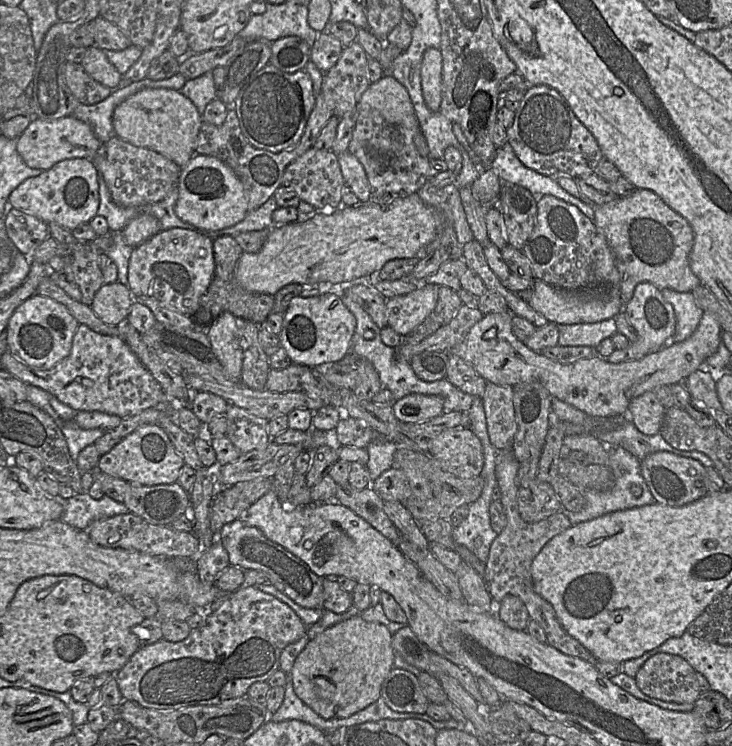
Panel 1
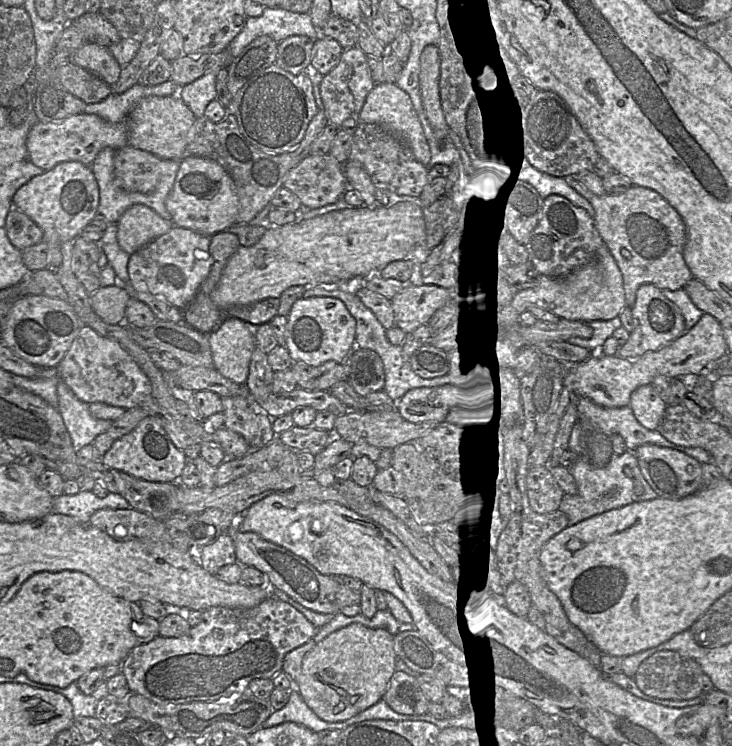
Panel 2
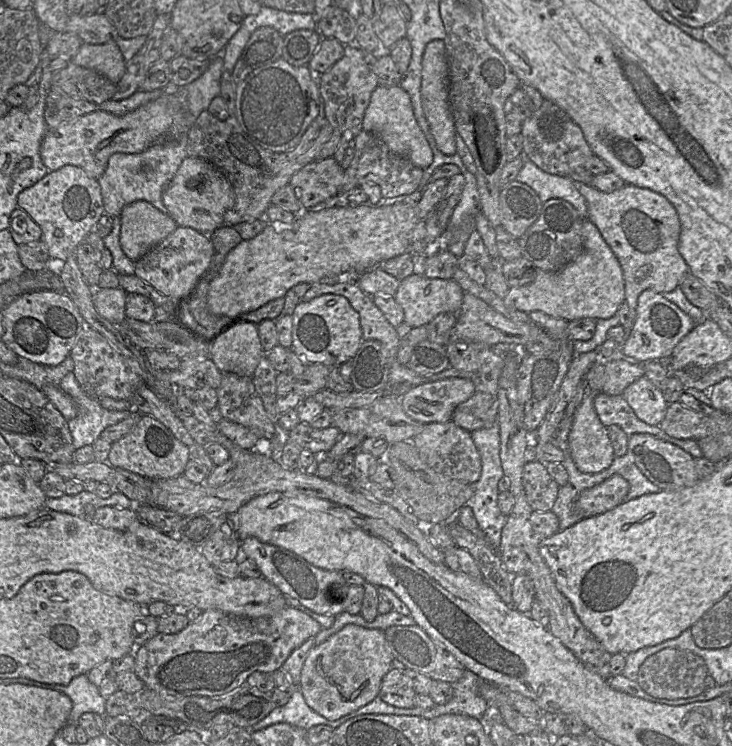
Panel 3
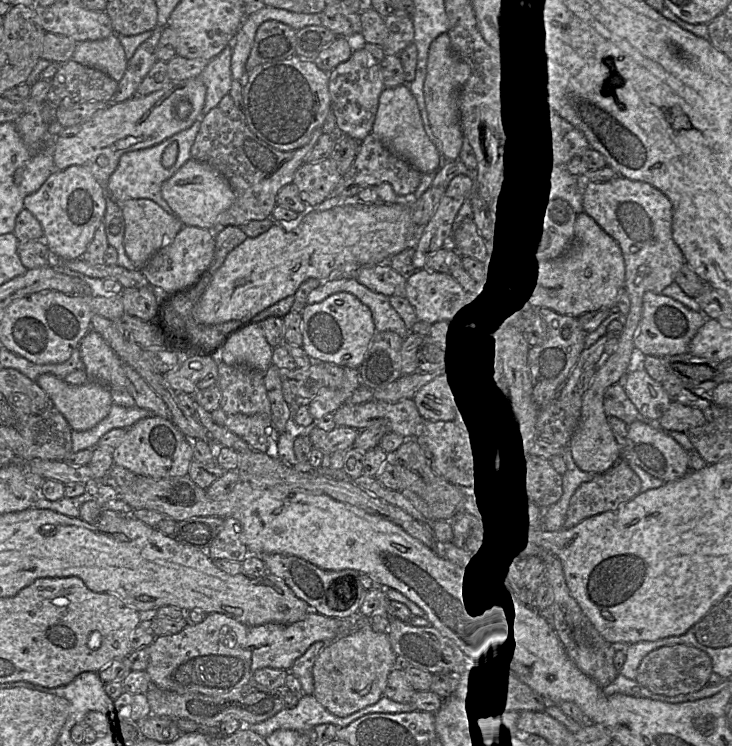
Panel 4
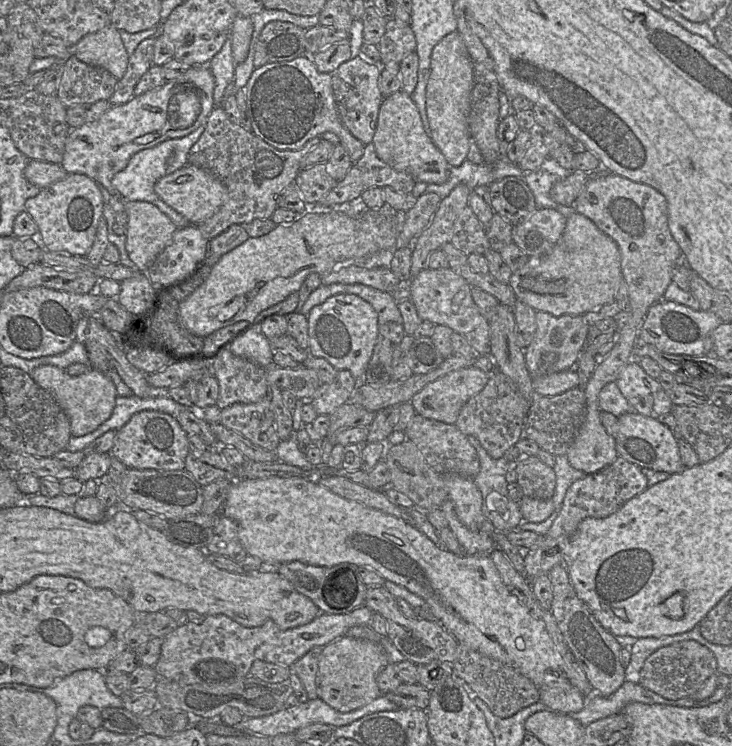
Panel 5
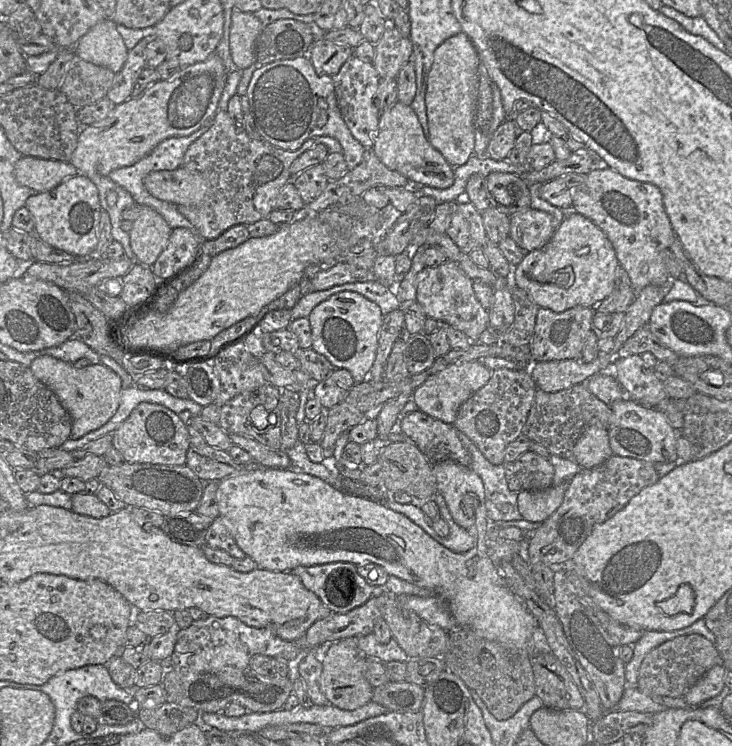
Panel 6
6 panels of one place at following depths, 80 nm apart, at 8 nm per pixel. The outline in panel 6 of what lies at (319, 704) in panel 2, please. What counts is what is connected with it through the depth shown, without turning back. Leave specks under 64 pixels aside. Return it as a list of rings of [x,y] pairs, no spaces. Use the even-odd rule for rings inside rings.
[[[355,639],[336,641],[329,648],[323,662],[320,689],[329,703],[342,710],[354,711],[372,701],[374,688],[364,676],[364,659]]]

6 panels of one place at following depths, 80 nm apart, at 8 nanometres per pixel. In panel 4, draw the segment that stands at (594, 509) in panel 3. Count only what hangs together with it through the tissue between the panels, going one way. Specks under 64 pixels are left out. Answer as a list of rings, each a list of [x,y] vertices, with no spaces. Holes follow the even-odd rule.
[[[621,458],[609,470],[596,474],[592,480],[582,483],[572,495],[564,529],[569,529],[579,524],[586,518],[616,509],[621,504],[629,501],[641,492],[641,480],[626,460]]]

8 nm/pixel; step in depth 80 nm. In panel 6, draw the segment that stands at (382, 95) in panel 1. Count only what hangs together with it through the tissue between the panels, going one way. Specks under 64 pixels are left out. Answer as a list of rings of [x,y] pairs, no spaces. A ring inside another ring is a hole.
[[[397,101],[383,111],[373,149],[385,166],[404,175],[408,180],[437,188],[450,187],[454,182],[454,167],[431,145],[410,105]]]

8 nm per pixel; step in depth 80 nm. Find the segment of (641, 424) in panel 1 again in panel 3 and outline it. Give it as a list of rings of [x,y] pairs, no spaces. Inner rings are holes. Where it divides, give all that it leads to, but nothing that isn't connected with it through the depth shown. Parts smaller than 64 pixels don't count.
[[[642,376],[625,388],[622,396],[636,417],[648,425],[658,426],[664,419],[668,403],[660,389],[646,376]]]

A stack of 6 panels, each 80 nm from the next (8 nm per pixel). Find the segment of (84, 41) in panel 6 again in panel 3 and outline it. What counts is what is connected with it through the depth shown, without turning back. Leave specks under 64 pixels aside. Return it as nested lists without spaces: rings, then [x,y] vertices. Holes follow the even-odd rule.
[[[114,40],[97,45],[83,43],[71,62],[101,74],[114,85],[125,72],[125,61]]]

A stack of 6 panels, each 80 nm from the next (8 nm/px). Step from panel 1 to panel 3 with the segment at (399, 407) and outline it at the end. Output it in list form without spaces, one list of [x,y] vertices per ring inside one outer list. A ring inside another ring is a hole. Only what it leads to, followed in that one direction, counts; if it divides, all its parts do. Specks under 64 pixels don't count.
[[[451,377],[413,386],[400,397],[404,412],[423,424],[451,421],[456,407],[476,392],[473,381]]]

